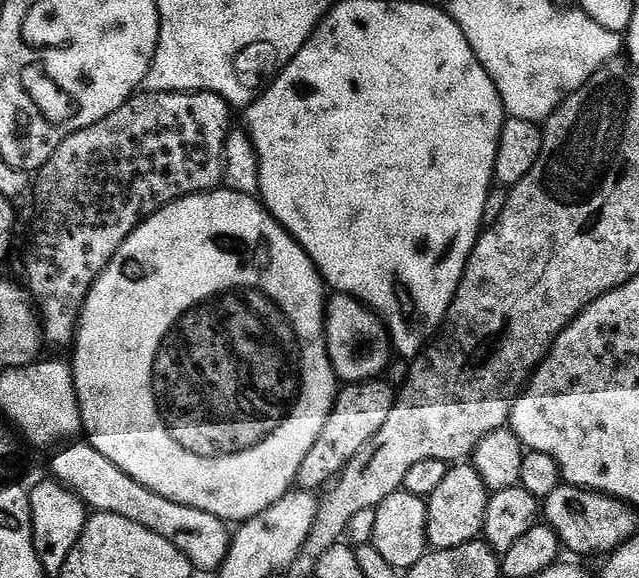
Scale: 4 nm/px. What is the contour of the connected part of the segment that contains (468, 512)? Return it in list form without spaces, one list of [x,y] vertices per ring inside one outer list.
[[[457,462],[446,471],[443,482],[427,498],[427,538],[430,549],[463,546],[476,541],[485,530],[485,515],[491,493],[472,463]]]

